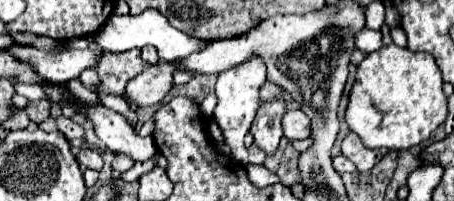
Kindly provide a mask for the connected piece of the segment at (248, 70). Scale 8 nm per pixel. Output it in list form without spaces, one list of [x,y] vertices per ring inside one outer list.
[[[247,60],[247,64],[241,64],[237,68],[229,68],[227,72],[219,74],[219,78],[217,78],[217,86],[215,86],[217,106],[213,110],[213,120],[221,128],[223,142],[231,148],[233,160],[237,160],[243,166],[249,164],[247,148],[243,146],[243,138],[249,132],[249,126],[251,126],[255,112],[259,108],[259,86],[263,84],[265,78],[267,78],[267,74],[265,74],[263,60]]]

